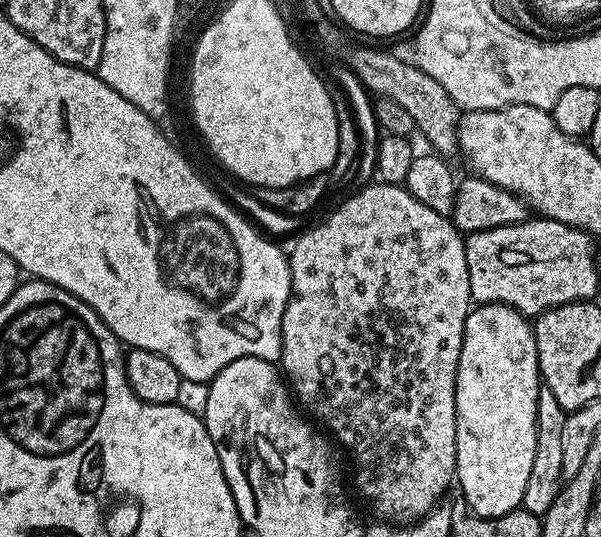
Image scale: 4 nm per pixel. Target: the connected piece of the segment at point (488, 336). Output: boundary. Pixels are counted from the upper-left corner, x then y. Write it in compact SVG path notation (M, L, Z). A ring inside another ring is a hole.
M480 304L472 307L465 318L465 334L461 342L461 358L455 383L455 433L457 434L457 458L455 459L455 479L460 488L461 498L468 509L486 520L496 520L505 514L516 511L523 503L525 485L529 483L529 474L533 470L533 454L537 454L537 402L541 377L537 362L537 346L535 345L535 329L532 321L508 304Z

